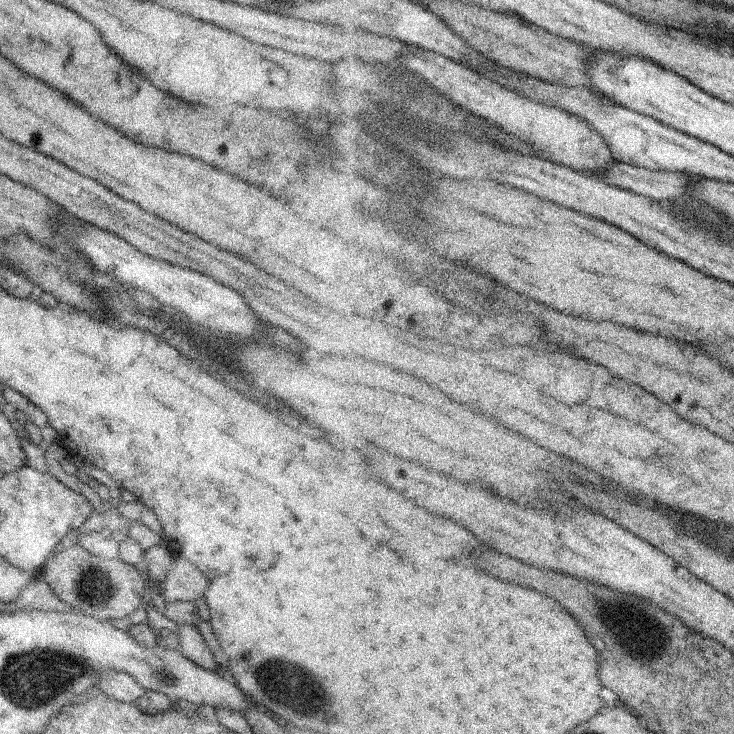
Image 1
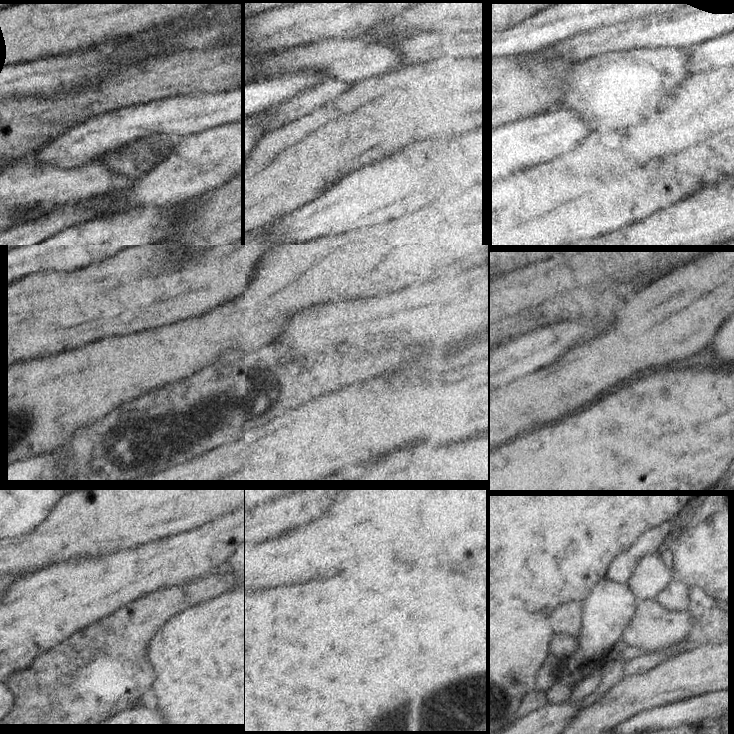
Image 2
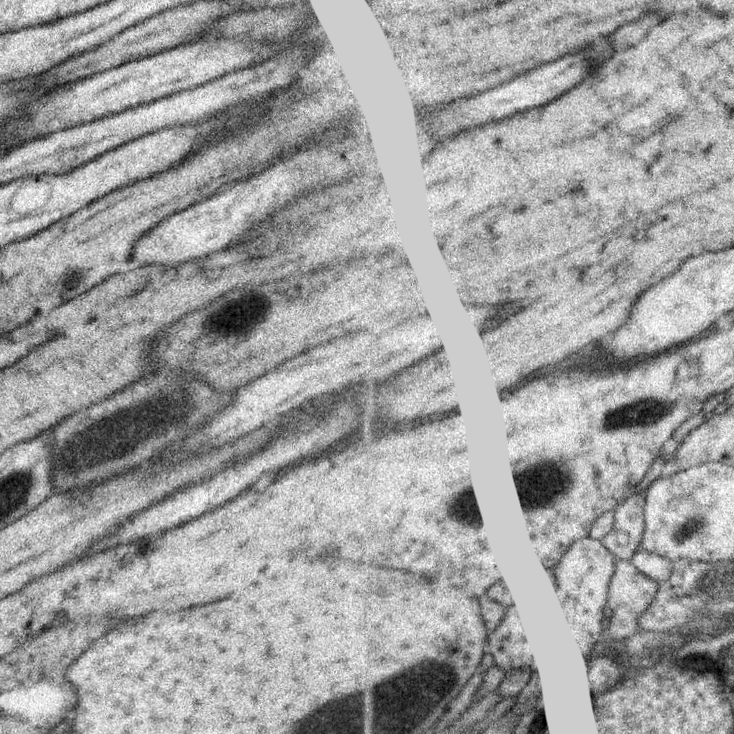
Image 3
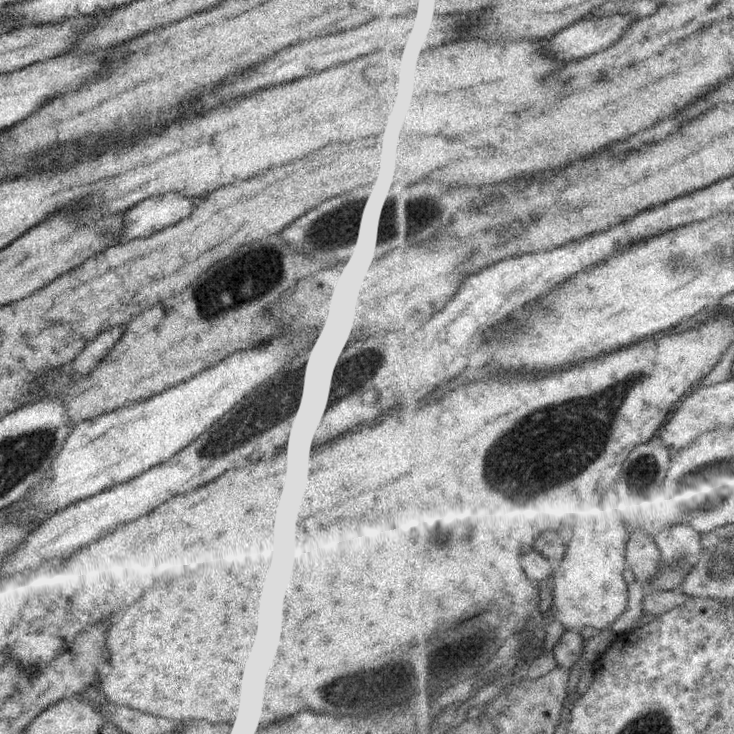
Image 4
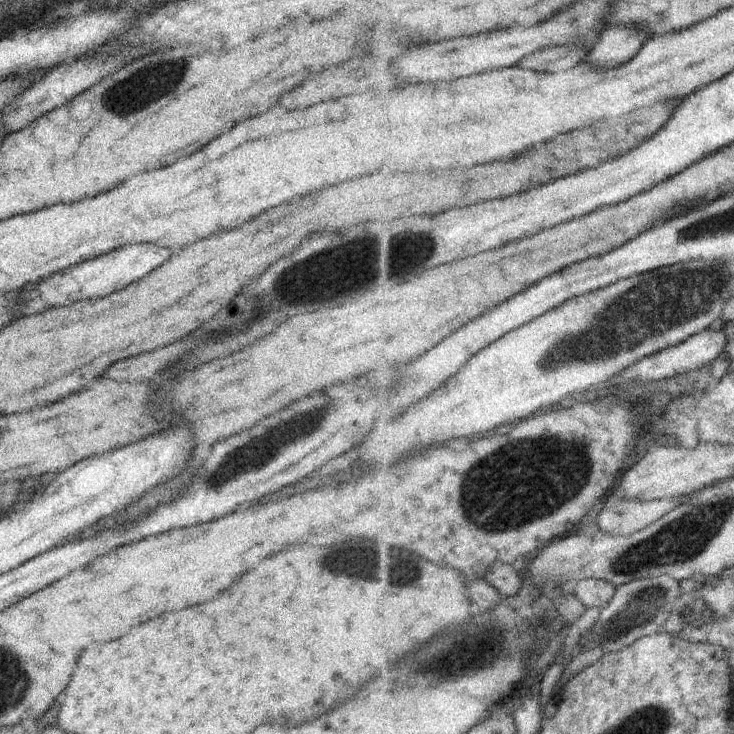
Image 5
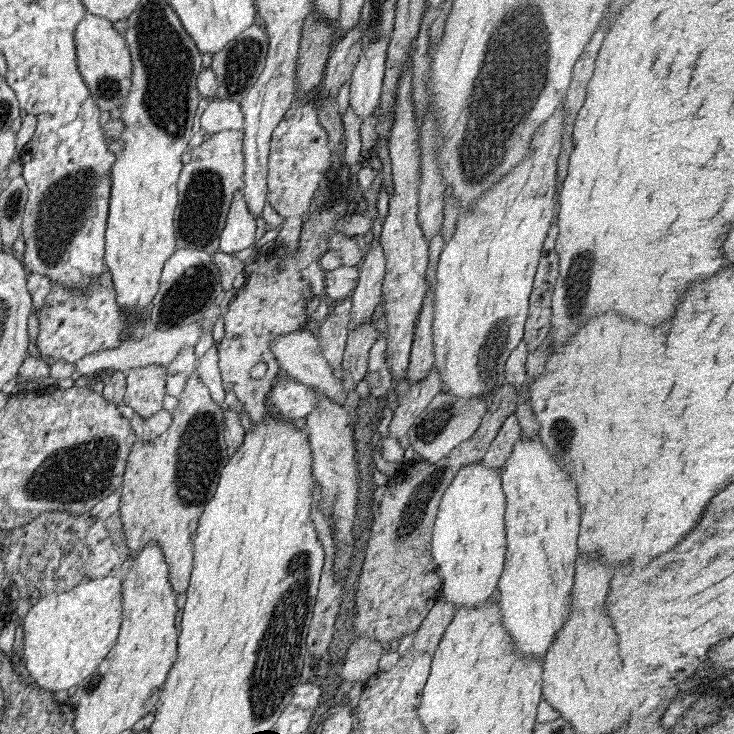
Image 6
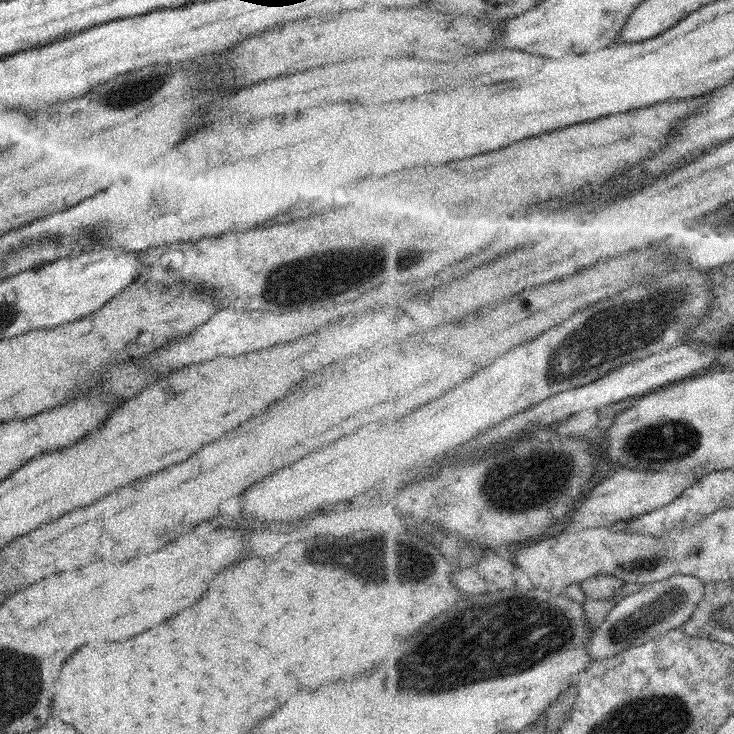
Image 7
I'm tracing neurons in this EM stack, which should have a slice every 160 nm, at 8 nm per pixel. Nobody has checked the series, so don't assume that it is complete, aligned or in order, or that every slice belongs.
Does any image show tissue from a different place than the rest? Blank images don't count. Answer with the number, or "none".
6

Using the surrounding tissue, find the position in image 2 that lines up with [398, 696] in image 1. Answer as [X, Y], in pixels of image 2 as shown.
[366, 707]

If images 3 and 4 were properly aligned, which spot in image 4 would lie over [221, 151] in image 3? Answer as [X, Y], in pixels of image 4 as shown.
[238, 109]

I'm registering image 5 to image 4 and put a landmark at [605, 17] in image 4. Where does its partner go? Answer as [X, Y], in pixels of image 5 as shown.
[585, 56]

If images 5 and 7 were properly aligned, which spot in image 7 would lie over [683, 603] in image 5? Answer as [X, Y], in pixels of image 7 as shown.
[691, 604]

